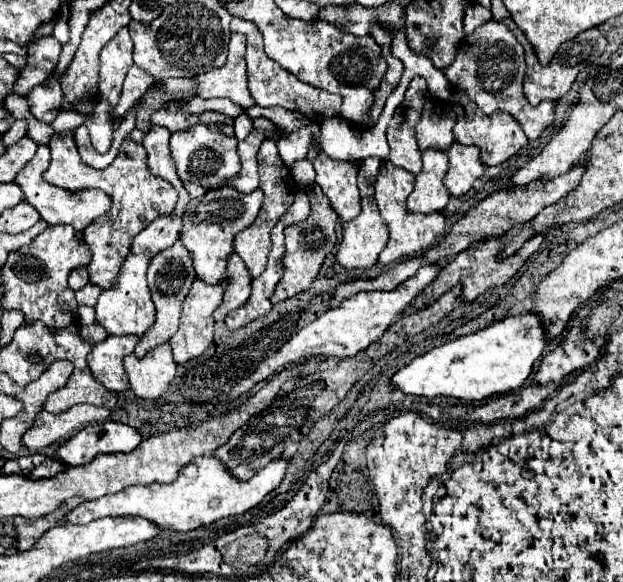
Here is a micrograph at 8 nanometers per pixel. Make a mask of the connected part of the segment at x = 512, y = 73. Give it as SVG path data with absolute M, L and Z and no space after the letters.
M488 21L480 25L472 35L468 35L458 51L458 57L452 65L446 69L446 77L452 79L454 85L466 87L468 97L478 105L478 109L484 109L486 115L490 115L496 109L508 111L518 119L528 139L538 139L540 133L554 121L554 103L546 101L538 107L532 107L522 91L522 81L526 73L524 63L524 47L516 41L512 31L498 21Z

